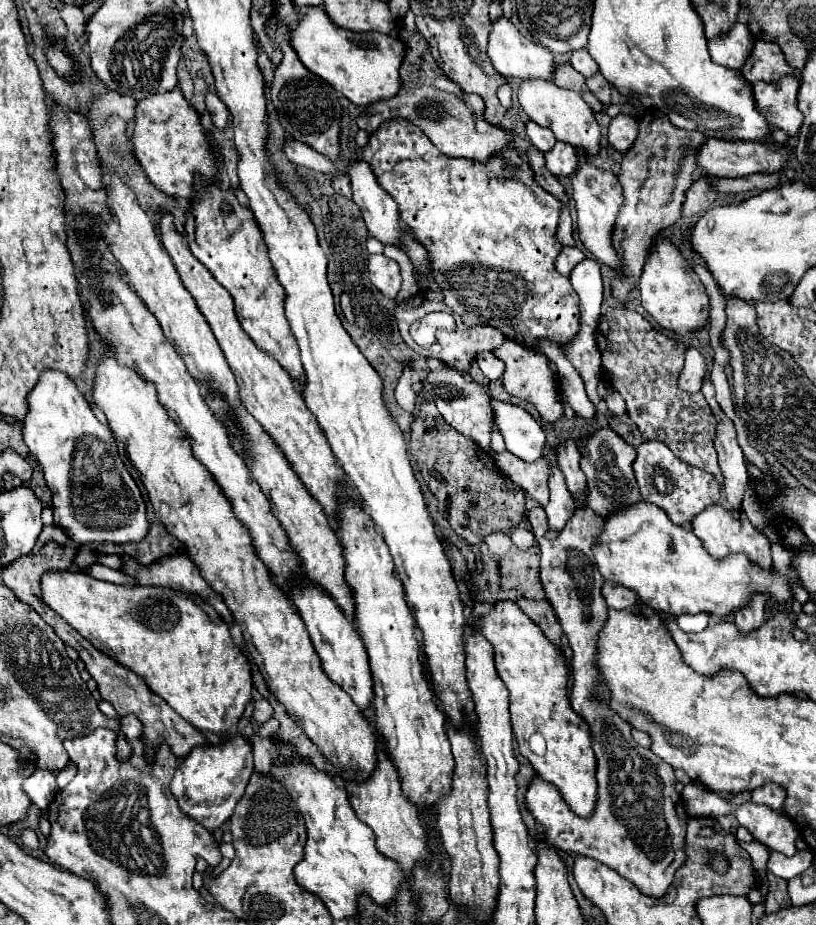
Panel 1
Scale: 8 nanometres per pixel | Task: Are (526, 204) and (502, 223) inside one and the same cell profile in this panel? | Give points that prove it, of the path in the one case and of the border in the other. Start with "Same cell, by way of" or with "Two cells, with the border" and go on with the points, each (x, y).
Same cell, by way of (509, 226)

